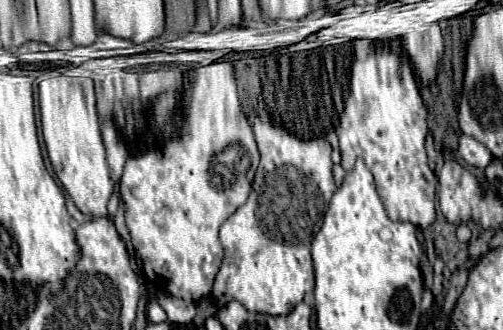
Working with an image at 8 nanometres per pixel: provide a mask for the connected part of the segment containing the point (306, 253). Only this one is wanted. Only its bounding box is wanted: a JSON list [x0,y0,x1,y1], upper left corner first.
[213,118,335,314]

